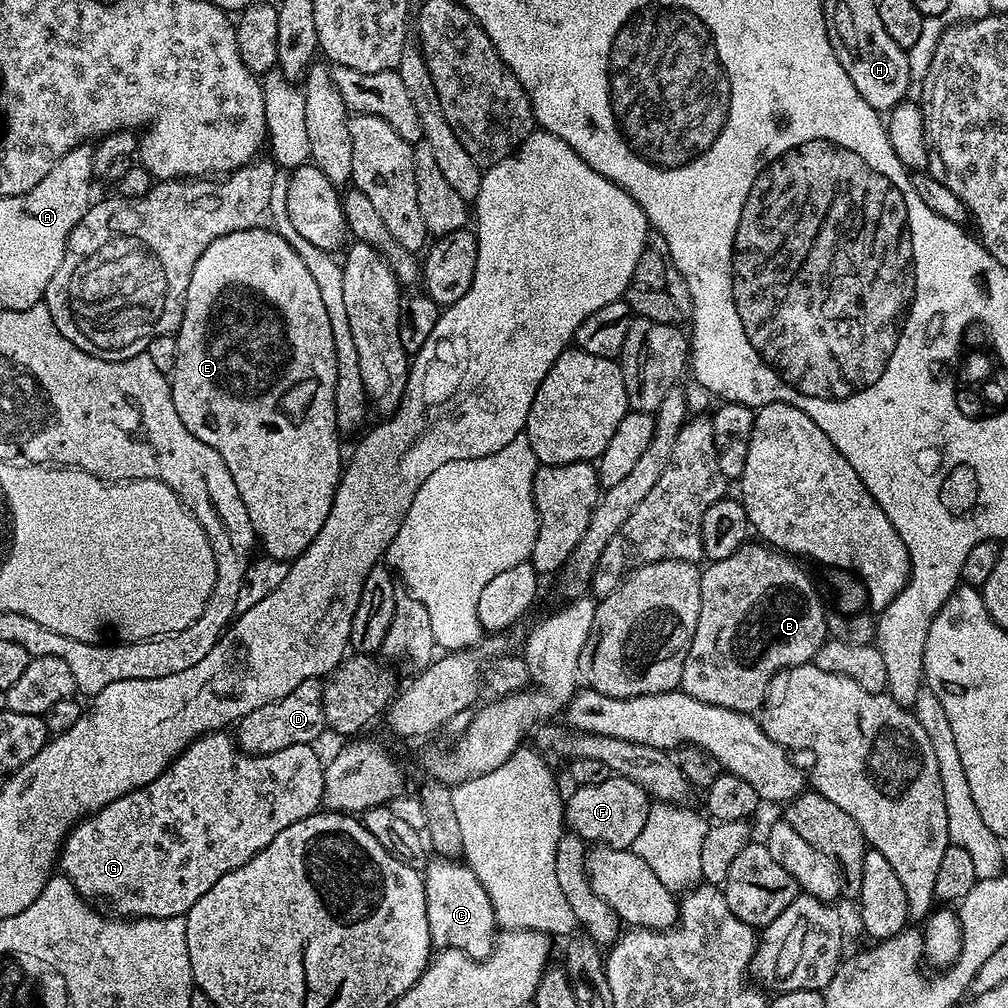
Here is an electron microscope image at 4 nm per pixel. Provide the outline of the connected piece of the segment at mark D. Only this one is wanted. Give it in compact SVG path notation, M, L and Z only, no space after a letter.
M313 678L302 682L286 698L278 698L274 702L266 702L266 706L258 706L258 710L250 710L237 720L234 725L239 751L247 752L253 756L265 756L278 750L286 750L286 746L295 744L317 743L323 732L326 732L325 716L323 710L324 685L319 679Z

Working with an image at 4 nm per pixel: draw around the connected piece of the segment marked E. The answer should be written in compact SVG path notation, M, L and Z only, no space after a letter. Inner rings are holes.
M257 226L255 228L247 228L241 232L235 232L234 234L226 234L214 242L210 242L210 246L206 246L206 250L202 254L202 258L198 258L198 262L194 262L194 274L190 274L190 286L186 286L186 298L184 299L182 322L180 323L180 327L177 328L174 333L174 337L177 342L177 356L176 365L174 365L173 370L170 373L170 383L172 386L172 401L174 402L174 406L178 407L180 416L183 416L184 423L186 423L188 428L192 429L192 432L197 432L200 437L204 438L204 440L209 440L211 444L216 444L216 447L220 448L220 452L223 452L224 459L226 459L229 464L228 470L230 470L230 474L234 478L234 486L238 486L238 494L242 496L242 502L250 514L250 522L256 531L256 538L259 547L261 549L264 547L265 550L268 551L265 553L267 553L271 559L291 562L308 549L310 542L314 542L314 538L318 534L318 530L322 530L322 526L326 522L326 518L332 509L332 503L336 497L336 488L340 484L340 478L342 475L342 460L340 464L339 440L341 437L338 435L335 418L336 356L334 334L331 333L329 315L326 314L325 303L323 303L321 299L321 291L318 290L318 284L315 282L313 275L310 274L310 270L307 269L307 264L305 264L298 252L292 248L287 238L280 237L279 234L277 234L276 231L273 231L271 227L264 227L265 226ZM204 396L216 396L216 400L212 400L212 404L208 404L208 400L204 400Z

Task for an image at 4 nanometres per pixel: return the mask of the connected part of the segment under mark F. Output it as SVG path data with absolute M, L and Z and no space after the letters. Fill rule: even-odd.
M621 776L610 777L598 786L576 788L564 804L567 827L586 842L599 842L610 848L631 849L634 838L646 826L650 797L638 785Z

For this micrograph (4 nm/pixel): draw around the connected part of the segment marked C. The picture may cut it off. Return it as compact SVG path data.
M429 859L422 875L426 890L426 918L433 945L440 950L457 948L474 960L485 960L492 952L498 925L482 883L459 859Z

